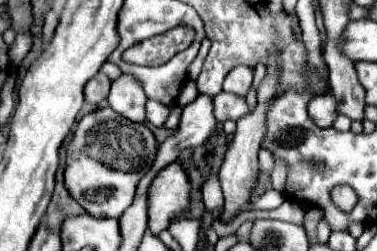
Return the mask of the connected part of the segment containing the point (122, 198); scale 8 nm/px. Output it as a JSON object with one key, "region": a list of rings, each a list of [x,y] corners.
{"region":[[[107,109],[85,115],[67,147],[65,185],[77,203],[93,217],[119,219],[133,203],[139,179],[151,169],[157,141],[145,123],[133,123]]]}

